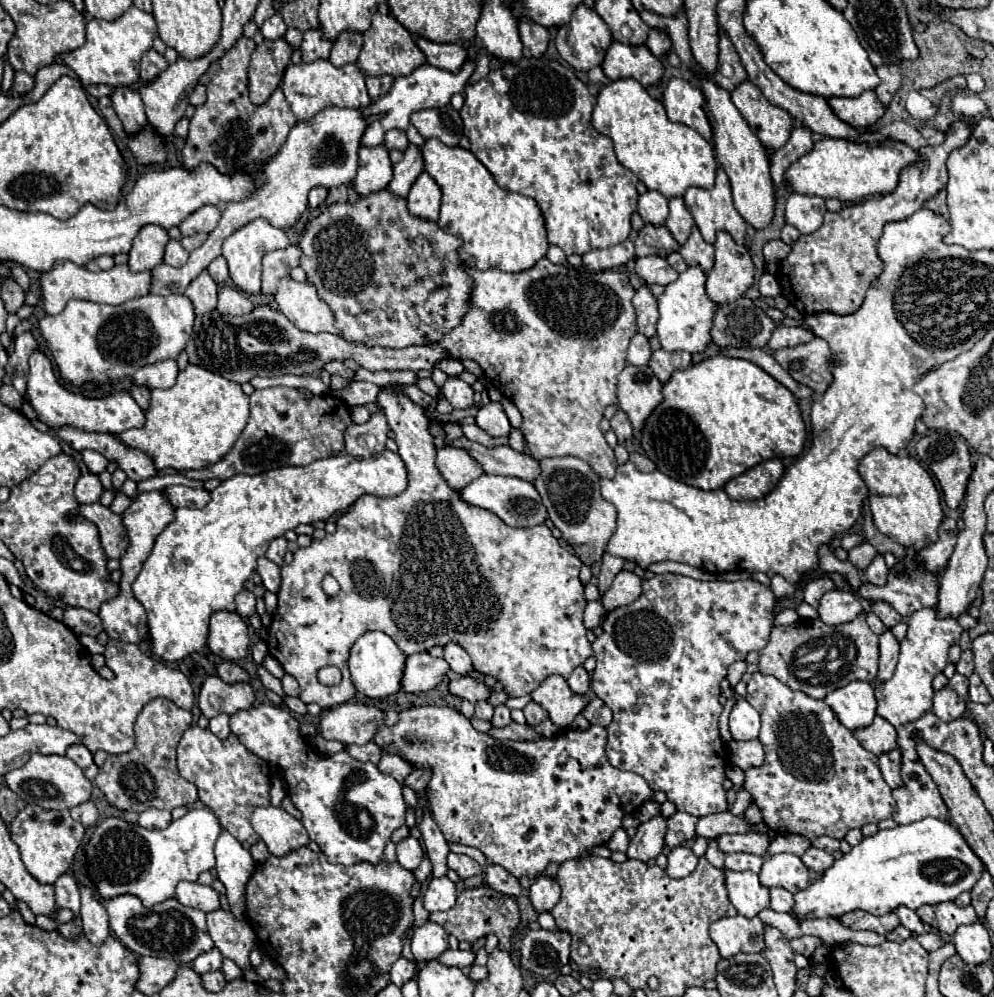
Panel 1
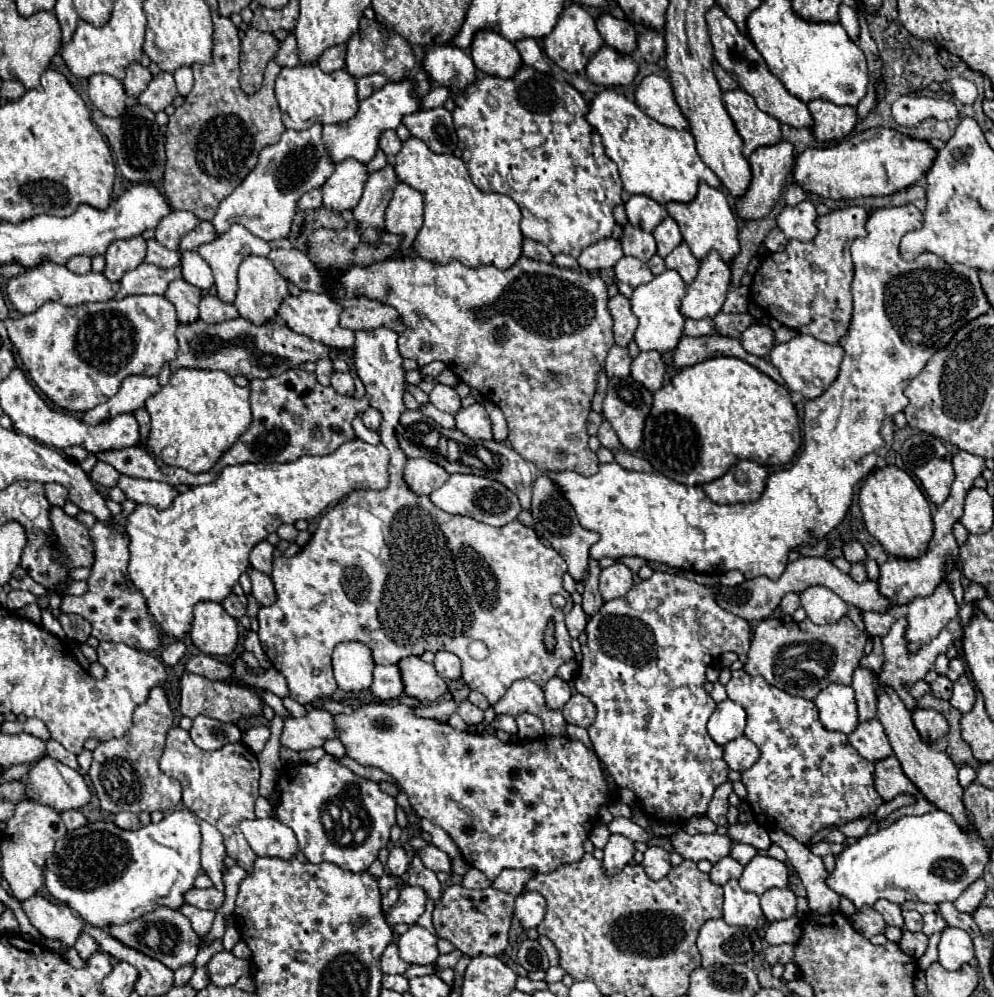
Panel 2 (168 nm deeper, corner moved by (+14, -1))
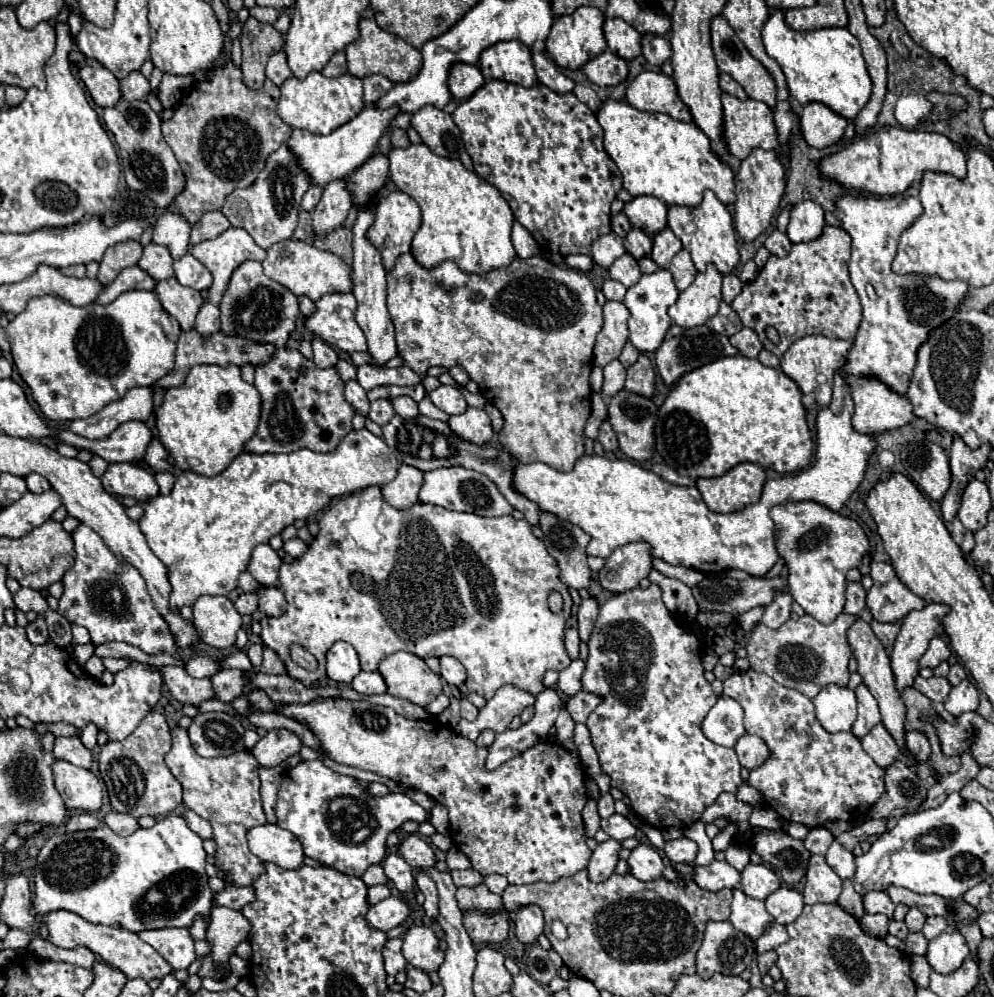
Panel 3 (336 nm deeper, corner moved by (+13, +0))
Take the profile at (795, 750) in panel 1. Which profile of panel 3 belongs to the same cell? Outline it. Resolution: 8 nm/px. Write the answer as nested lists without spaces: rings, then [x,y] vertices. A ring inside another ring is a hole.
[[[748,669],[744,673],[732,673],[724,681],[722,697],[736,699],[744,709],[744,727],[746,733],[758,735],[766,741],[772,751],[772,757],[750,771],[748,785],[756,787],[768,805],[786,821],[802,823],[810,829],[824,825],[826,821],[858,821],[868,815],[870,807],[882,797],[884,793],[884,769],[878,767],[872,757],[868,757],[860,745],[860,741],[852,733],[828,733],[818,723],[814,715],[814,703],[798,693],[796,689],[788,689],[778,685],[766,673],[756,673]]]

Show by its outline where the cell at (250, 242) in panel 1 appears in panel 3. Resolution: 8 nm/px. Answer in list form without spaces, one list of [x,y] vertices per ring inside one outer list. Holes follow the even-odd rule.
[[[230,227],[226,233],[218,235],[216,239],[202,241],[198,245],[190,247],[190,253],[212,273],[214,283],[208,289],[208,301],[218,305],[232,271],[248,259],[262,261],[266,257],[266,251],[254,243],[254,239],[244,229]]]

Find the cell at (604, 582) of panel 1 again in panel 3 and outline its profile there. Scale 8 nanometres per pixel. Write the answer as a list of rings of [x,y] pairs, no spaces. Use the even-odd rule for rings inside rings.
[[[592,597],[584,599],[580,603],[580,611],[578,611],[578,635],[584,643],[588,643],[596,617],[598,617],[598,603]]]

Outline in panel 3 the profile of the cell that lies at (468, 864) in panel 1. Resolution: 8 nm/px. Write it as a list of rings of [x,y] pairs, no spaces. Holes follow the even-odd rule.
[[[408,835],[398,843],[396,853],[406,859],[406,863],[414,869],[428,869],[436,865],[436,857],[432,847],[422,841],[418,835]]]

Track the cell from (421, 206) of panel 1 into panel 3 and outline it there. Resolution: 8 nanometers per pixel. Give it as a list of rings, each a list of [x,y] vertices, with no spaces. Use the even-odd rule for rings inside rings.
[[[392,191],[388,197],[382,197],[374,209],[374,223],[370,225],[370,229],[366,231],[366,239],[380,251],[382,255],[382,265],[386,271],[390,271],[394,267],[394,261],[398,255],[408,253],[414,233],[418,231],[422,223],[422,215],[420,215],[420,207],[418,203],[408,197],[402,191]]]

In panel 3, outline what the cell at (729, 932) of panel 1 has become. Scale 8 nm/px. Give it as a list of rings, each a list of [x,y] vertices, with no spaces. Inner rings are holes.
[[[708,921],[704,941],[696,953],[696,975],[710,979],[714,973],[740,975],[756,957],[756,943],[736,931],[730,921]]]

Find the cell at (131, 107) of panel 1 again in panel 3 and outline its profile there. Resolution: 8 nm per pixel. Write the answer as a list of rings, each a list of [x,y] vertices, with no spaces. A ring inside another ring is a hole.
[[[80,67],[80,79],[90,91],[92,99],[100,107],[114,107],[120,101],[120,85],[118,79],[106,67]]]

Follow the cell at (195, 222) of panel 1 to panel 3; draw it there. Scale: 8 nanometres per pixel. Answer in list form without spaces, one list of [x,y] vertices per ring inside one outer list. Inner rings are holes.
[[[164,211],[156,223],[154,223],[154,237],[152,241],[156,245],[168,247],[170,255],[174,259],[184,257],[188,253],[188,241],[190,241],[190,225],[182,215]]]

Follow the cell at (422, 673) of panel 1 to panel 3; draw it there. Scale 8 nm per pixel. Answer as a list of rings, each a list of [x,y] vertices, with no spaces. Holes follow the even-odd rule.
[[[360,671],[358,677],[354,677],[354,681],[350,683],[350,687],[360,693],[360,695],[380,695],[380,693],[386,693],[386,685],[384,685],[384,679],[380,677],[380,673],[376,671]]]

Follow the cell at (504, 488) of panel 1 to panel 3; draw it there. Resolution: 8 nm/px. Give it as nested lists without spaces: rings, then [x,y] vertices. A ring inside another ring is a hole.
[[[440,467],[440,469],[424,473],[424,483],[420,487],[418,499],[420,503],[440,505],[452,511],[468,511],[468,513],[476,513],[484,517],[502,517],[514,511],[512,505],[498,491],[498,487],[486,475],[472,469],[464,469],[464,467]]]

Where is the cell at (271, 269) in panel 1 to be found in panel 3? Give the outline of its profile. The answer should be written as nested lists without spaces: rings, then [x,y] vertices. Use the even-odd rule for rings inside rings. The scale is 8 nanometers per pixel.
[[[244,261],[234,273],[228,283],[228,289],[220,301],[220,333],[246,337],[260,345],[274,345],[284,347],[290,333],[296,327],[300,317],[298,299],[280,283],[272,281],[262,273],[262,265],[258,261]]]

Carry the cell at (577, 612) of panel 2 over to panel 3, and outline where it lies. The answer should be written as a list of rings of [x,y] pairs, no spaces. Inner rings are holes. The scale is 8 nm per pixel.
[[[570,617],[568,623],[566,623],[566,651],[568,651],[568,657],[570,659],[578,659],[578,645],[580,645],[580,637],[578,637],[578,625],[576,625],[576,619]]]

